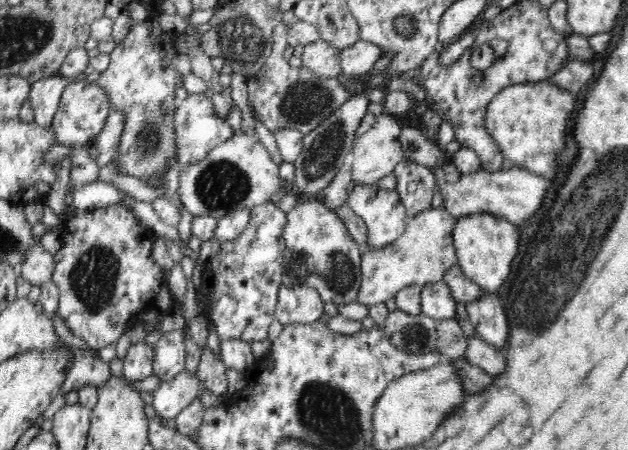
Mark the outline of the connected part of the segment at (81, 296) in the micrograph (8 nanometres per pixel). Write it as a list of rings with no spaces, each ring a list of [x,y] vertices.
[[[110,204],[106,207],[101,207],[93,210],[75,210],[75,214],[65,223],[64,228],[61,232],[61,248],[53,256],[54,259],[54,271],[52,274],[52,280],[58,290],[60,290],[59,295],[59,308],[58,313],[64,319],[65,324],[68,329],[74,333],[76,337],[80,337],[86,341],[88,346],[93,349],[99,350],[100,348],[106,347],[112,343],[116,343],[119,337],[128,329],[134,325],[152,324],[155,329],[152,331],[158,331],[161,327],[162,321],[171,313],[175,305],[175,300],[171,297],[169,292],[169,287],[167,284],[168,273],[170,273],[170,266],[158,266],[154,259],[152,258],[152,243],[156,234],[148,228],[148,226],[140,223],[134,214],[124,206],[120,204]]]

